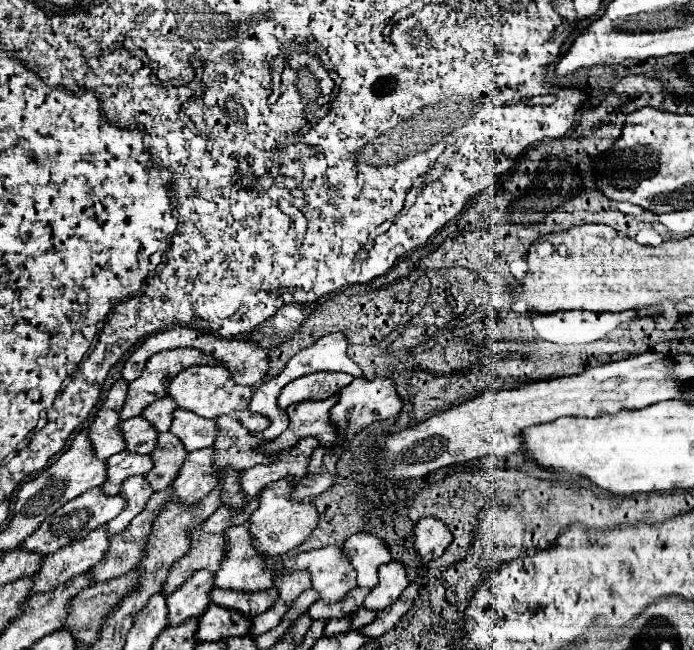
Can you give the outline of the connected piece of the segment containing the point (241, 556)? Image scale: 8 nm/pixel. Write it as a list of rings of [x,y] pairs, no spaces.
[[[249,524],[227,530],[227,554],[221,568],[215,574],[217,588],[229,590],[269,590],[273,588],[275,572],[267,572],[267,556],[253,548],[253,536]]]

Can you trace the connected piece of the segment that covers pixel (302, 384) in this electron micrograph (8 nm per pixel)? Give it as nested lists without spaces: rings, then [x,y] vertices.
[[[315,372],[289,382],[279,394],[279,408],[289,408],[301,400],[323,400],[337,394],[343,386],[353,382],[351,374],[343,372]]]

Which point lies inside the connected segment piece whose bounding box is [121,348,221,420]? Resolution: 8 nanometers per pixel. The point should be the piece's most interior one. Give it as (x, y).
(153, 383)

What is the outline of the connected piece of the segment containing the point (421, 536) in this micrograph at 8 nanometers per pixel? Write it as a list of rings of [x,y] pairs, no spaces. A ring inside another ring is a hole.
[[[425,518],[425,520],[417,522],[415,548],[421,554],[423,562],[431,562],[431,560],[439,558],[451,542],[453,542],[453,534],[441,520]]]

